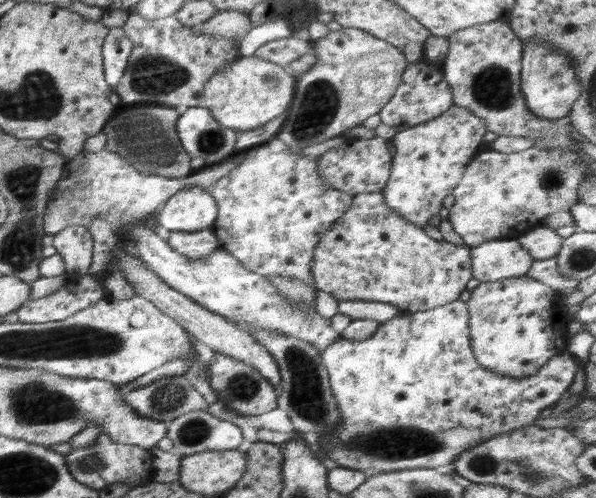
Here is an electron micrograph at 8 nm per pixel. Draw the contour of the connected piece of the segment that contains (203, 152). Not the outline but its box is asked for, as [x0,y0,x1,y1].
[176,107,237,168]

